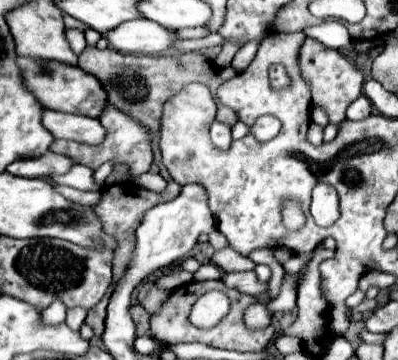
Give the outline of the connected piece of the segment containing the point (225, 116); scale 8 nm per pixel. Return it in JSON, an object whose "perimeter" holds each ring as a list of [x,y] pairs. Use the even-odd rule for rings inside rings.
{"perimeter":[[[216,98],[216,104],[218,104],[218,114],[216,114],[216,118],[218,118],[220,122],[228,124],[228,126],[234,126],[234,122],[238,120],[238,116],[232,112],[232,108],[228,108],[228,106],[222,106],[218,98]]]}

